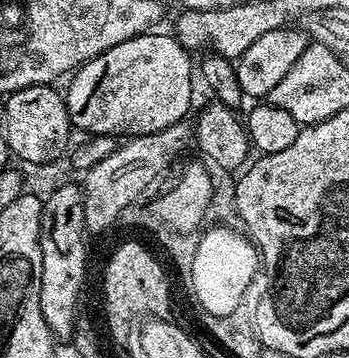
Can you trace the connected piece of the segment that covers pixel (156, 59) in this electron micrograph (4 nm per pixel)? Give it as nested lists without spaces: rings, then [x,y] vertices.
[[[150,31],[141,33],[138,37],[127,39],[123,43],[119,43],[115,47],[111,47],[107,51],[103,51],[95,59],[91,59],[85,65],[80,65],[75,72],[68,78],[69,90],[64,90],[65,106],[69,112],[69,124],[74,130],[82,129],[82,134],[92,135],[95,137],[112,137],[116,138],[117,133],[125,133],[129,137],[138,137],[139,135],[147,135],[155,131],[163,131],[163,127],[171,127],[175,123],[186,120],[190,115],[189,104],[193,101],[193,73],[195,77],[195,61],[192,61],[190,50],[184,49],[176,39],[176,36],[169,37],[162,31]]]

